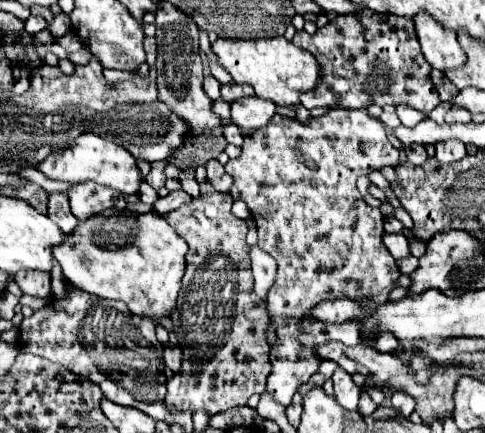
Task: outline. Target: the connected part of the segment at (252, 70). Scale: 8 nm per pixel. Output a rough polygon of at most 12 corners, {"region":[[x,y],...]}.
{"region":[[285,37],[217,39],[235,83],[299,105],[319,83],[311,53]]}

